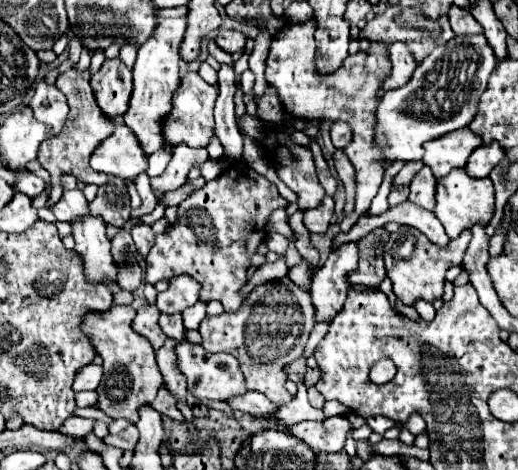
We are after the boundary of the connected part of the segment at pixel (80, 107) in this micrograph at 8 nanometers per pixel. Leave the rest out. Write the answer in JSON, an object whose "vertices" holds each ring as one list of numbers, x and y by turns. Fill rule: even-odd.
{"vertices":[[65,71,57,77,57,89,67,97,67,105,69,105,69,117,65,121,65,127,61,131,61,135,53,137,53,139,45,139,41,143,41,151,39,151,39,161,41,165,49,171,51,175,51,185,53,191,47,199,46,207,51,208,61,199,63,189,61,189,61,175,71,173,75,175,79,181,83,183,93,183,93,185,105,185,107,175,101,175,97,171,93,171,89,167,89,157,93,155,93,151,97,149,97,145,107,139,109,135,113,135,115,131,115,123,109,123,109,119,105,119,105,115,101,115,101,109,97,107,97,101,93,99,93,89,89,85,89,71,79,73,79,71]]}

